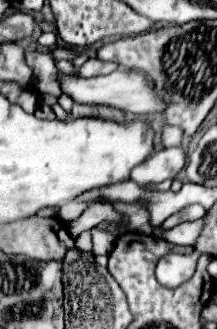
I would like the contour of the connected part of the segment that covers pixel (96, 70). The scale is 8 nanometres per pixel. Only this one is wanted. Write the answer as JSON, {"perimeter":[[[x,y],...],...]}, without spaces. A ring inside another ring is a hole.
{"perimeter":[[[93,58],[93,60],[87,60],[81,68],[79,68],[79,76],[83,78],[91,78],[91,76],[103,76],[103,74],[109,74],[113,70],[117,70],[119,64],[115,62],[105,62],[105,60],[99,60],[99,58]]]}

